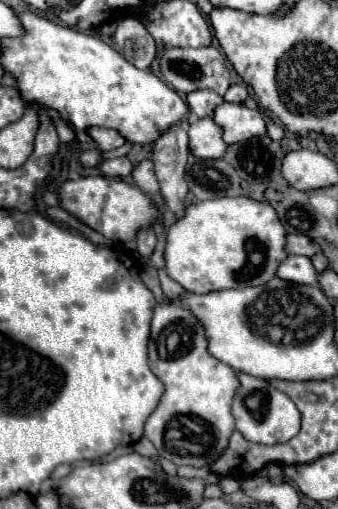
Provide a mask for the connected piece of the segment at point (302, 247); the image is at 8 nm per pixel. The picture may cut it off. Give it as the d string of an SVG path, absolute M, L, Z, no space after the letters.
M288 234L286 250L288 250L288 254L302 254L302 256L308 256L308 258L322 252L320 246L304 234Z

